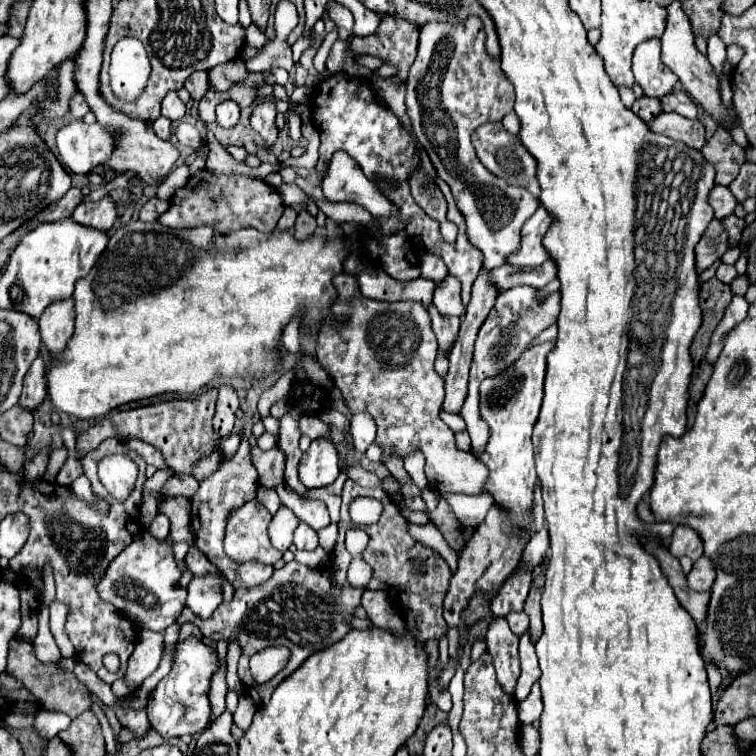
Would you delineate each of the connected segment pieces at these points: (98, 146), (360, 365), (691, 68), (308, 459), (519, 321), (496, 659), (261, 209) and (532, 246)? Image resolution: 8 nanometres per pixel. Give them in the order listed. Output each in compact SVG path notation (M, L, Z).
M70 122L56 136L62 164L74 174L88 174L114 150L114 134L100 124Z
M336 274L332 280L338 290L338 298L332 304L330 312L336 320L344 320L342 326L322 324L316 334L316 356L320 366L330 374L334 384L342 390L344 402L352 414L366 412L372 414L378 436L376 444L384 448L382 462L394 452L398 458L406 458L410 452L420 450L426 456L426 476L432 488L438 492L462 492L462 494L480 494L488 478L488 468L476 460L470 452L462 452L454 444L454 432L438 418L438 412L444 402L444 382L434 370L434 360L438 354L438 342L432 334L428 310L418 302L382 302L370 300L360 294L356 286L356 276Z
M672 2L668 8L668 22L666 22L666 32L662 34L660 42L662 42L662 62L678 76L678 80L682 82L684 90L694 98L694 102L698 102L712 118L718 126L730 130L732 126L740 124L738 114L734 110L734 106L726 106L720 98L720 90L718 90L718 76L714 74L712 64L708 62L708 58L704 54L700 54L694 46L694 34L688 22L688 16L682 12L680 2Z
M326 438L314 440L298 464L298 474L300 482L308 490L332 484L340 474L338 452L334 444Z
M518 286L506 292L500 292L496 298L494 308L490 310L486 322L482 324L480 332L478 332L478 340L476 340L476 348L474 348L474 360L470 366L470 380L468 380L468 398L464 400L464 410L460 410L460 416L466 422L466 430L472 438L472 448L482 454L484 446L488 442L488 424L480 418L478 414L478 386L484 378L488 376L496 376L498 372L502 372L504 368L508 368L512 362L516 362L520 358L520 354L528 348L528 344L550 324L556 322L560 312L560 294L552 294L548 296L542 304L538 304L536 300L536 288L532 286Z
M494 618L494 622L488 628L486 634L486 644L488 644L488 654L492 654L492 662L496 668L496 676L498 682L502 686L504 692L508 692L508 696L514 696L514 688L516 688L516 680L520 676L520 658L518 658L518 636L512 634L506 618Z
M200 170L190 176L188 184L172 196L170 208L158 216L158 222L168 228L210 226L222 236L242 228L256 228L264 234L270 234L274 232L282 212L284 204L280 194L266 182L250 176L214 176L208 170Z
M540 206L532 218L528 218L528 222L522 226L520 232L520 250L516 250L516 254L512 254L512 258L508 258L508 264L518 266L518 268L526 268L526 266L540 266L542 262L548 260L548 252L542 246L542 238L546 234L546 230L552 224L552 216Z

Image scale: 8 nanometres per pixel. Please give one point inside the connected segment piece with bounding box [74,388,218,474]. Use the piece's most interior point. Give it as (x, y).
(182, 430)

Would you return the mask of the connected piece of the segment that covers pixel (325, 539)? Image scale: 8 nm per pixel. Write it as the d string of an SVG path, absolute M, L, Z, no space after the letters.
M330 524L330 526L322 528L322 530L318 530L318 538L320 538L320 546L322 546L326 552L330 552L330 550L334 548L334 542L336 542L336 538L338 538L336 524Z

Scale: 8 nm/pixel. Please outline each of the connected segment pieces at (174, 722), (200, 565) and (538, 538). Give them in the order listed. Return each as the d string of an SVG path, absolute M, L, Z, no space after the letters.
M188 638L184 644L176 644L176 658L174 658L174 666L170 670L170 674L166 678L160 680L160 684L154 688L154 692L148 698L148 720L152 724L152 728L162 736L162 738L178 738L184 734L196 734L202 732L204 726L210 722L210 700L208 700L208 690L210 690L210 680L212 674L218 670L218 654L212 652L208 646L204 646L202 642Z
M190 546L184 562L186 562L186 566L190 568L190 572L192 572L194 576L204 576L204 574L218 572L218 568L216 568L214 564L210 564L210 560L208 560L196 546Z
M544 526L544 528L540 528L538 532L532 534L530 542L528 542L526 548L524 548L524 558L526 558L528 564L538 566L540 560L542 560L542 556L544 556L546 552L548 552L548 530L546 530L546 526Z

